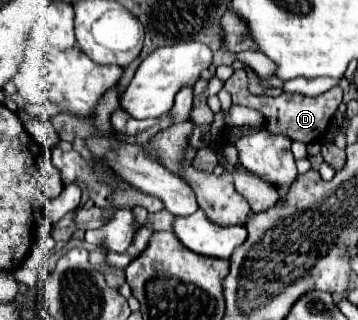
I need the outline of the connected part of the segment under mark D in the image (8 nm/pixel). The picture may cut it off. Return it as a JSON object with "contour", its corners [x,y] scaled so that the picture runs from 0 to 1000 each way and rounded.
{"contour":[[[654,219],[648,244],[631,250],[631,263],[626,263],[626,281],[637,281],[648,294],[645,306],[654,325],[726,344],[737,356],[737,369],[743,369],[743,388],[737,388],[743,406],[754,406],[765,419],[782,413],[782,419],[804,425],[810,438],[838,438],[838,444],[855,444],[855,450],[888,438],[916,406],[916,394],[927,381],[927,363],[933,363],[933,350],[944,344],[944,331],[955,319],[955,275],[950,269],[933,269],[916,288],[905,288],[894,300],[877,300],[877,306],[844,300],[844,294],[799,294],[799,288],[788,288],[771,306],[704,300],[687,281],[687,225],[682,219]]]}

